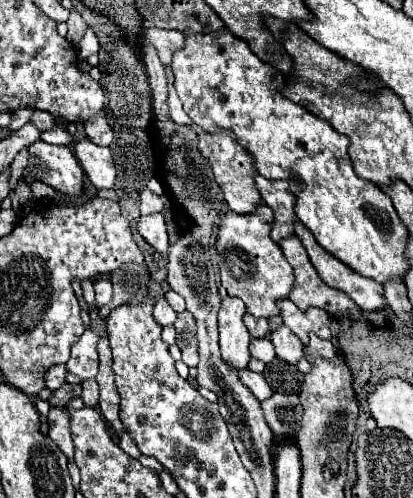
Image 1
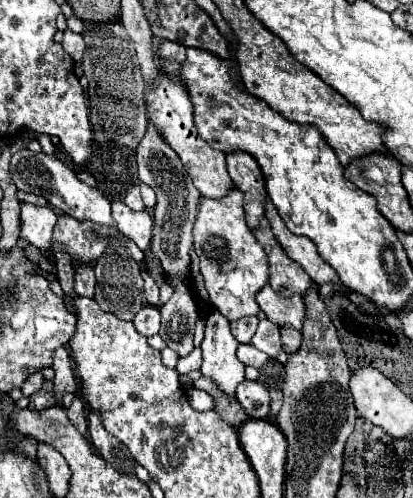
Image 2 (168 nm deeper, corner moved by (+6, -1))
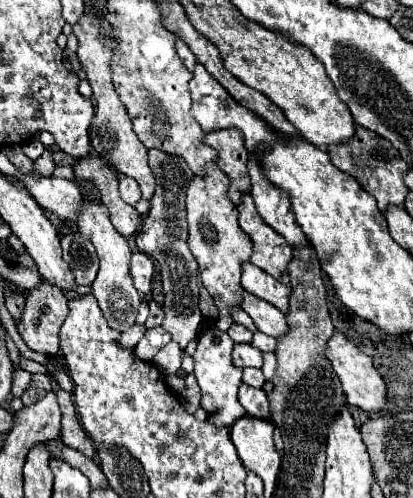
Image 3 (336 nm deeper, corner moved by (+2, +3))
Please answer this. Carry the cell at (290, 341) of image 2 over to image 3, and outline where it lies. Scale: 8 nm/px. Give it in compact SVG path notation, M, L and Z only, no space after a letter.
M242 291L242 303L240 307L252 317L258 331L270 335L270 337L282 337L286 333L286 317L282 311L274 309L274 305L266 301L258 301L258 297Z

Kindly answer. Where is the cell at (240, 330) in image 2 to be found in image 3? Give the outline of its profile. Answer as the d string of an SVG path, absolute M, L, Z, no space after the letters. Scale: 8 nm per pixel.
M236 323L228 329L228 335L230 335L230 339L232 339L234 343L250 343L250 341L252 341L252 333L250 333L246 327L236 325Z

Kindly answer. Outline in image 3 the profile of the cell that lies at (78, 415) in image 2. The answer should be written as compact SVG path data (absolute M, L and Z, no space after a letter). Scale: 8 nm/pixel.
M60 387L56 391L56 395L58 395L60 411L62 411L62 441L64 441L64 445L68 445L92 459L96 453L96 447L94 447L94 443L90 443L86 433L82 433L82 427L80 427L80 421L76 417L76 409L72 403L72 395Z

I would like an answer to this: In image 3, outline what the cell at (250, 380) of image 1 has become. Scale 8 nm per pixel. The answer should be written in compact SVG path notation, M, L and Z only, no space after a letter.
M240 385L238 391L238 401L242 403L242 407L246 409L246 415L250 417L258 417L258 419L268 419L270 411L268 411L268 397L264 393L264 389L254 389L250 385Z

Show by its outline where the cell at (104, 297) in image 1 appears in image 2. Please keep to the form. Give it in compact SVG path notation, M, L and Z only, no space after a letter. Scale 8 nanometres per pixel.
M90 263L86 265L74 265L74 287L76 293L80 297L94 297L94 287L96 287L96 279L94 279L94 269Z

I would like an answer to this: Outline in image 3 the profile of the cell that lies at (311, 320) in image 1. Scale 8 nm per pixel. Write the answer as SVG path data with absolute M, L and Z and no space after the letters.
M242 263L242 287L256 295L258 299L268 301L270 305L278 307L282 313L286 313L288 297L290 297L290 281L286 273L280 275L282 279L274 279L266 271L258 269L252 263Z

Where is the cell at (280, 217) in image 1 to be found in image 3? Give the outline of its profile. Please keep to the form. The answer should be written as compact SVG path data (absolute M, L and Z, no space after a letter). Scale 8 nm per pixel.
M216 129L204 135L204 143L218 151L218 167L230 177L228 197L232 203L240 201L242 191L250 191L250 177L246 177L248 151L238 129Z

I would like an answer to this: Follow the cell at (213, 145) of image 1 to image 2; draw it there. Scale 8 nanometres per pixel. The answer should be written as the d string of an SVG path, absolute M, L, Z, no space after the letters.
M160 67L160 79L156 81L156 91L154 91L154 95L144 97L144 101L146 101L146 109L148 109L148 119L156 125L156 129L162 135L166 135L166 141L170 143L170 147L180 155L196 189L208 199L226 197L230 193L230 189L234 189L234 183L226 171L226 155L222 151L212 149L198 135L198 129L194 127L194 121L192 121L190 97L186 93L186 89L182 89L182 83L176 79L176 75L166 73Z

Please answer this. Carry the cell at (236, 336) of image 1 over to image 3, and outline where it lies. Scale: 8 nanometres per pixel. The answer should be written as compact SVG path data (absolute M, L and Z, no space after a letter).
M210 327L204 331L198 339L198 347L192 355L194 359L194 377L202 389L202 409L208 413L208 421L216 427L230 427L234 421L238 421L244 413L242 405L238 403L238 387L242 383L242 369L234 369L230 361L234 341L230 341L228 333L218 331L216 327Z

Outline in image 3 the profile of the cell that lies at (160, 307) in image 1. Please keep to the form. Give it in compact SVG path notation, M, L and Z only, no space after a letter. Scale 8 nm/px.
M132 325L128 331L124 331L122 335L120 335L120 339L118 339L118 343L122 345L122 349L132 349L132 347L136 347L136 343L142 339L142 335L144 335L144 327L138 327L138 325Z

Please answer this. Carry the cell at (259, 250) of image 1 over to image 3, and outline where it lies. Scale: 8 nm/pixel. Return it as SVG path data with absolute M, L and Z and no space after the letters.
M208 163L204 167L204 175L194 175L186 189L186 219L188 219L188 247L200 267L200 275L204 287L212 297L216 297L216 307L220 309L220 319L216 327L220 331L228 331L234 323L228 315L228 307L238 307L240 301L240 275L242 275L242 261L250 261L250 237L246 237L238 225L238 209L226 197L228 177L220 171L216 163Z

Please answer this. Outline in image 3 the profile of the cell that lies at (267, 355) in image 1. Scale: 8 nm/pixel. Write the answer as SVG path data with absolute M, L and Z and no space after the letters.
M234 345L232 349L234 367L262 367L262 351L252 345Z

